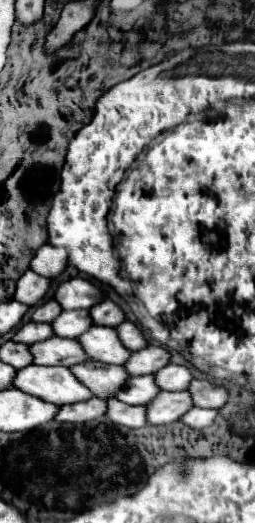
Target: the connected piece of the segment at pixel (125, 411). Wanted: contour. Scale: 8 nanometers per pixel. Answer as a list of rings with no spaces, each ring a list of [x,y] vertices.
[[[110,400],[108,402],[108,414],[106,414],[112,422],[128,426],[128,428],[142,428],[148,424],[146,418],[146,406],[130,406],[118,400]]]

